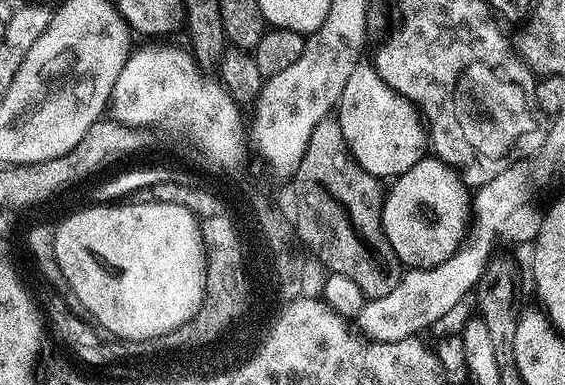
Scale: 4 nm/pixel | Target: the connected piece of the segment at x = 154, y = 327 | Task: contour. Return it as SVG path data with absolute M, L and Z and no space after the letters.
M152 201L152 202L142 202L141 204L133 204L131 202L107 202L105 204L97 204L93 207L84 207L80 211L76 211L72 216L66 217L60 222L63 225L63 228L60 228L59 239L56 242L57 255L56 259L58 266L61 267L62 274L65 275L65 282L67 284L67 291L72 291L76 295L76 300L105 328L108 332L113 332L116 336L121 336L124 342L129 342L131 340L144 340L144 339L154 339L158 336L165 336L168 332L173 332L178 326L182 326L186 321L190 320L191 317L195 314L196 311L200 309L200 305L203 304L205 299L205 288L206 288L206 262L204 261L204 247L202 246L202 236L200 234L200 223L198 217L195 213L191 212L190 209L187 209L186 206L180 206L176 204L171 204L170 202L162 201Z

